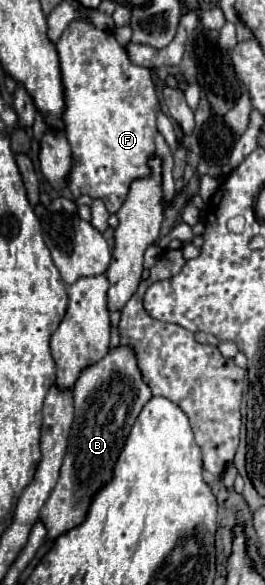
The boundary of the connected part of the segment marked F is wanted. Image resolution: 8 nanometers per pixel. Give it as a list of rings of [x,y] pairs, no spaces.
[[[75,20],[71,22],[57,42],[61,58],[61,74],[65,86],[65,112],[63,132],[71,144],[73,168],[69,174],[69,190],[73,196],[87,194],[105,202],[109,214],[115,214],[127,198],[131,182],[151,174],[149,158],[155,156],[155,112],[157,90],[151,80],[151,70],[131,64],[125,48],[107,30],[97,30],[93,24]]]

